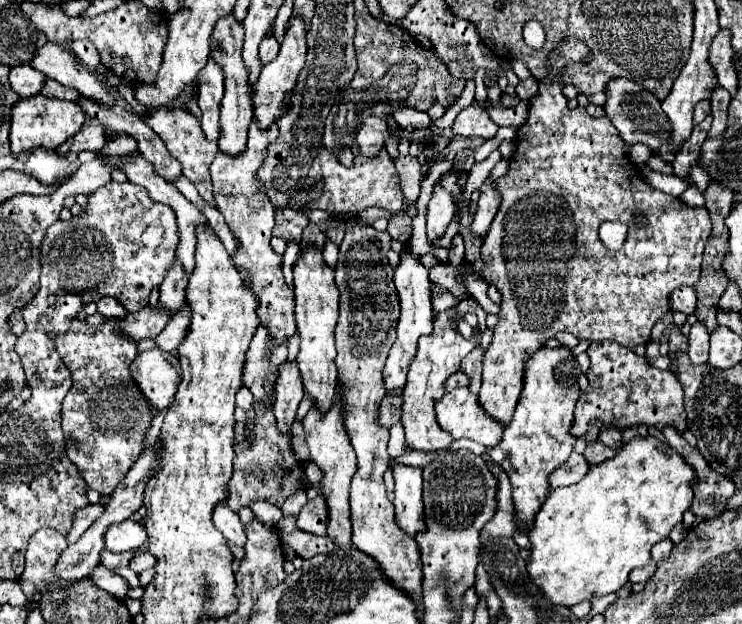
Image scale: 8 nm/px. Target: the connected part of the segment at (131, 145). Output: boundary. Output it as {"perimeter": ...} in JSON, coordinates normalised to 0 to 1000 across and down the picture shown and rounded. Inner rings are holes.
{"perimeter":[[[159,215],[151,228],[146,228],[135,240],[137,250],[143,250],[143,247],[146,250],[167,250],[167,247],[178,247],[178,244],[186,244],[186,228],[173,215]]]}

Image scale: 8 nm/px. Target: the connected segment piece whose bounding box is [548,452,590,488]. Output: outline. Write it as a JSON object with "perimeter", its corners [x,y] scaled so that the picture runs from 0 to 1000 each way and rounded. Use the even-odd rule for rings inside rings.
{"perimeter":[[[771,724],[771,731],[755,747],[749,750],[749,756],[744,756],[744,763],[739,766],[741,772],[741,782],[752,782],[752,779],[768,779],[774,772],[779,772],[782,766],[790,763],[792,756],[792,740],[784,728],[776,728]]]}

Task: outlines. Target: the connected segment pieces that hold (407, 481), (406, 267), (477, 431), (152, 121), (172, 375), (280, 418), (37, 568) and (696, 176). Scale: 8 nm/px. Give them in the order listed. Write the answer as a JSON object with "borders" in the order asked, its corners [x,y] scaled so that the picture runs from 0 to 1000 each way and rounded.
{"borders":[[[[528,744],[531,750],[531,817],[534,840],[550,856],[561,859],[561,853],[571,849],[571,808],[569,808],[569,756],[566,750]]],[[[550,397],[539,404],[542,420],[531,433],[531,455],[539,474],[539,513],[536,513],[536,538],[526,558],[526,571],[518,587],[518,615],[523,619],[523,635],[536,635],[539,625],[544,622],[544,603],[550,599],[550,587],[561,571],[561,551],[563,542],[582,532],[582,484],[580,484],[580,446],[577,446],[577,429],[566,423],[563,410],[553,407]]],[[[631,619],[615,622],[588,644],[588,673],[612,705],[633,702],[652,715],[674,712],[679,689],[674,676],[650,657],[644,638],[631,625]]],[[[221,170],[221,173],[205,173],[202,186],[197,189],[197,199],[218,221],[226,244],[245,263],[245,279],[267,301],[270,314],[275,321],[280,321],[283,327],[288,327],[286,288],[283,288],[283,272],[280,269],[294,247],[294,231],[283,228],[275,218],[275,212],[270,205],[270,192],[264,186],[259,186],[256,179],[251,179],[245,170]]],[[[216,558],[191,564],[178,580],[178,609],[205,647],[208,663],[229,654],[243,615],[243,580]]],[[[380,583],[372,612],[372,644],[369,644],[369,667],[380,696],[391,696],[407,635],[410,619],[404,615],[404,596],[399,583]]],[[[70,846],[51,849],[38,869],[34,888],[32,920],[24,926],[30,949],[43,958],[46,946],[51,939],[59,939],[59,933],[75,933],[73,926],[73,907],[84,888],[86,878],[92,878],[86,859]]],[[[938,263],[938,266],[933,266],[933,272],[930,272],[930,292],[949,311],[949,301],[954,301],[954,295],[957,295],[957,285],[946,276],[946,269]]]]}

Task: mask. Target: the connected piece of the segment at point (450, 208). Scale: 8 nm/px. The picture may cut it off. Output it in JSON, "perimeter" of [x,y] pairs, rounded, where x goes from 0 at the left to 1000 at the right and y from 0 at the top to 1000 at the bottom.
{"perimeter":[[[593,288],[585,295],[585,304],[582,304],[582,317],[577,324],[577,340],[574,340],[574,349],[577,349],[577,359],[574,359],[574,375],[577,375],[577,385],[582,388],[585,381],[596,378],[601,362],[606,359],[609,346],[615,340],[615,327],[612,327],[612,317],[609,311],[593,295]]]}

